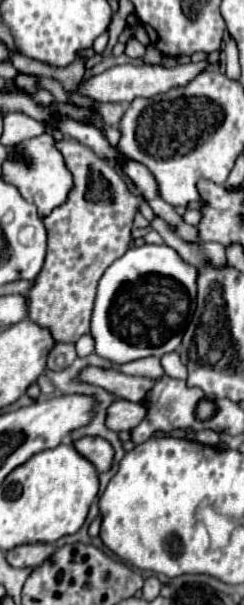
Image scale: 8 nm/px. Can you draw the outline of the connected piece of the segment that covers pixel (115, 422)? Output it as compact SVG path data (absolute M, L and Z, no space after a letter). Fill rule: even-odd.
M120 400L108 408L106 426L114 432L122 432L122 430L130 432L132 428L136 428L146 418L146 414L148 414L148 410L144 404Z

